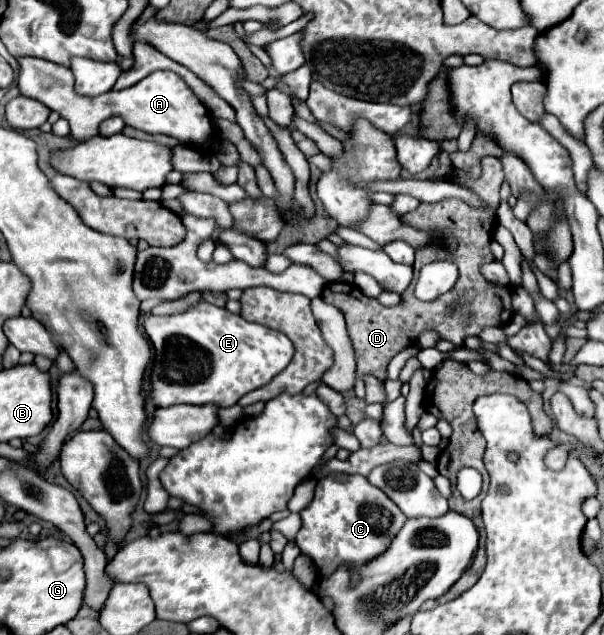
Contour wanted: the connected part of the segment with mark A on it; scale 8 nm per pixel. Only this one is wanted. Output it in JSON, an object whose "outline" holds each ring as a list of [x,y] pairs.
{"outline":[[[21,58],[19,66],[21,66],[21,74],[19,74],[17,88],[21,90],[21,94],[33,100],[39,100],[49,110],[55,110],[61,118],[65,118],[71,126],[71,134],[79,142],[93,138],[99,130],[99,124],[105,118],[121,116],[125,126],[131,126],[149,134],[165,134],[201,150],[213,148],[215,128],[209,116],[209,110],[201,104],[195,92],[175,72],[155,72],[131,88],[125,88],[119,92],[109,90],[107,94],[101,94],[99,98],[79,98],[73,90],[75,78],[69,68],[51,64],[39,58]]]}

